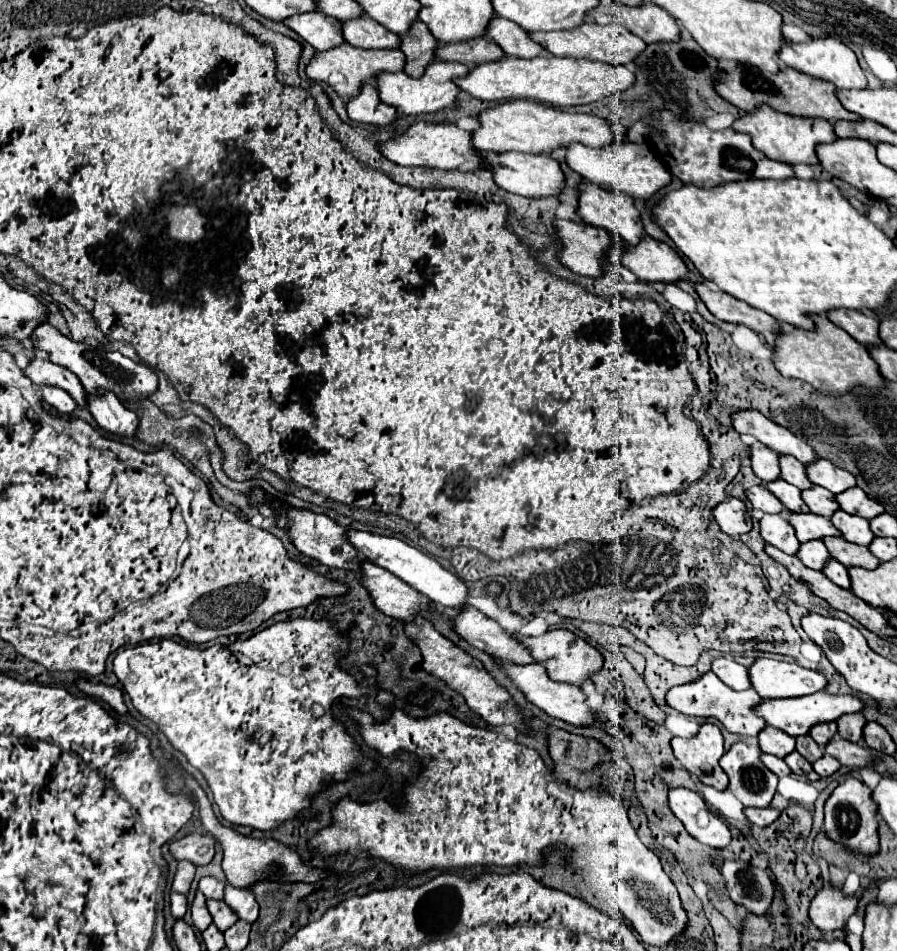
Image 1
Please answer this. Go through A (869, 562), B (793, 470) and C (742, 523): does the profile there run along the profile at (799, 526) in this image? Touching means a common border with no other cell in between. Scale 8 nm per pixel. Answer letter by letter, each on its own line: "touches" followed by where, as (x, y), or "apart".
A: touches (830, 535)
B: apart
C: apart

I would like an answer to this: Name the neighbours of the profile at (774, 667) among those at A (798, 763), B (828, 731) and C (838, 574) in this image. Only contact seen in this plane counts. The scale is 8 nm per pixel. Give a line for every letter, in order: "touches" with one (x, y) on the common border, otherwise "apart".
A: apart
B: apart
C: apart

